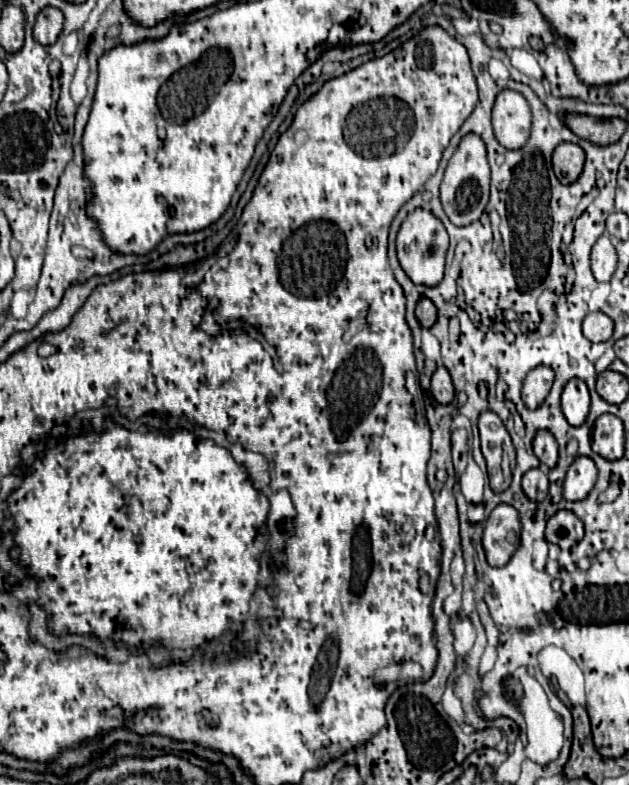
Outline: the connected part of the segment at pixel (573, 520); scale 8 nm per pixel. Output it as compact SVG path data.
M568 510L556 512L546 526L546 540L558 544L562 550L570 550L584 536L582 522Z

